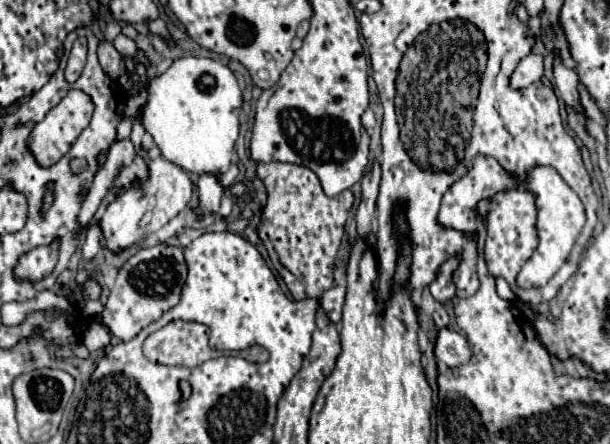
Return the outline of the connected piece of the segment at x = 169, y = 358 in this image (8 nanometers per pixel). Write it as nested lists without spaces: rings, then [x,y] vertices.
[[[172,320],[144,340],[144,356],[150,362],[166,366],[196,368],[216,357],[208,346],[208,326],[198,322]]]

